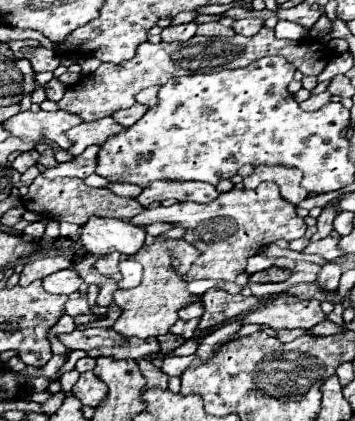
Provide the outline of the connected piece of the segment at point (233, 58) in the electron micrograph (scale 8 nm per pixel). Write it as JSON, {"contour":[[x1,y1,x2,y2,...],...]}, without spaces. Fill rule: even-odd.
{"contour":[[262,27,256,35,252,37,242,37,242,35,232,35,228,39,222,37,192,37,182,43,142,43,136,49,136,55,130,61,124,63,102,63,94,73,88,77,80,79,78,83,70,85,64,93,64,97,58,101,58,107,62,111,78,113,84,121,96,121,102,117,108,117,120,109,132,107,132,99,146,87,152,85,164,85,172,77,180,75,196,75,196,73,206,73,206,71,220,71,220,69,238,69,246,67,260,57,266,55,284,55,292,65,296,65,302,75,320,75,326,67,326,63,332,57,332,51,326,49,326,45,306,37,298,41,290,39,276,39,274,29]]}

